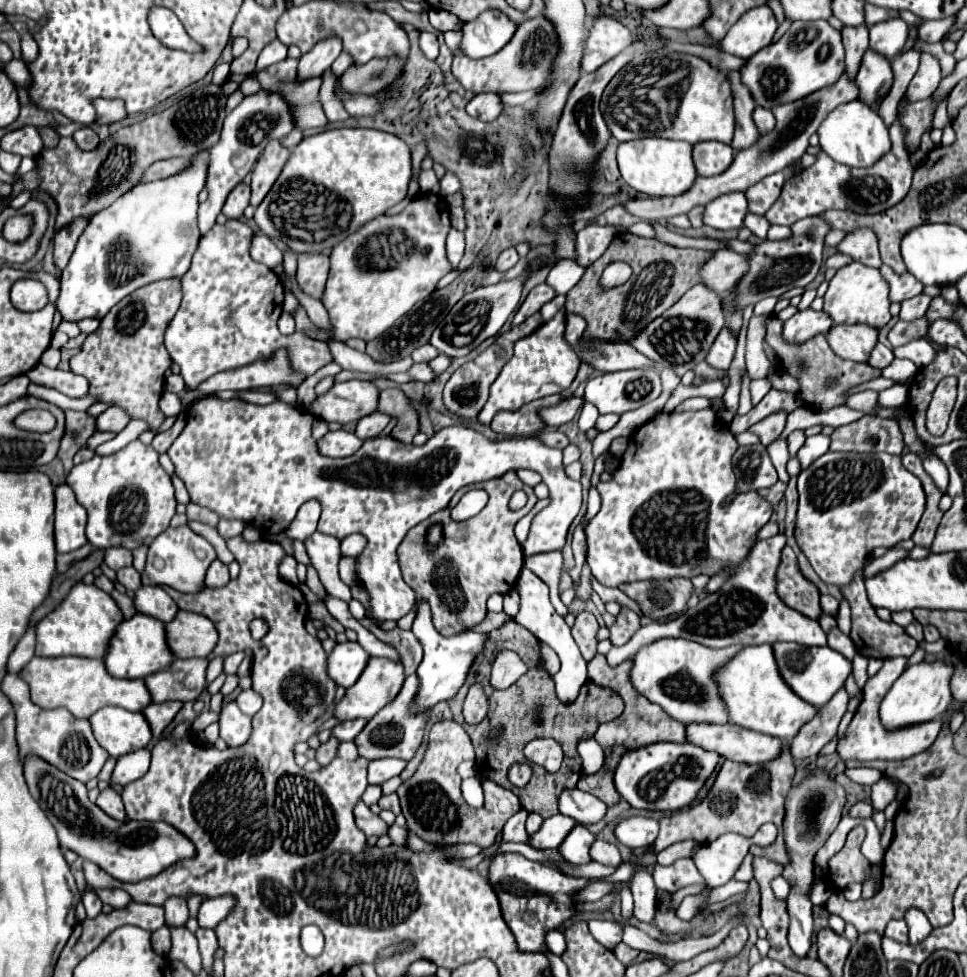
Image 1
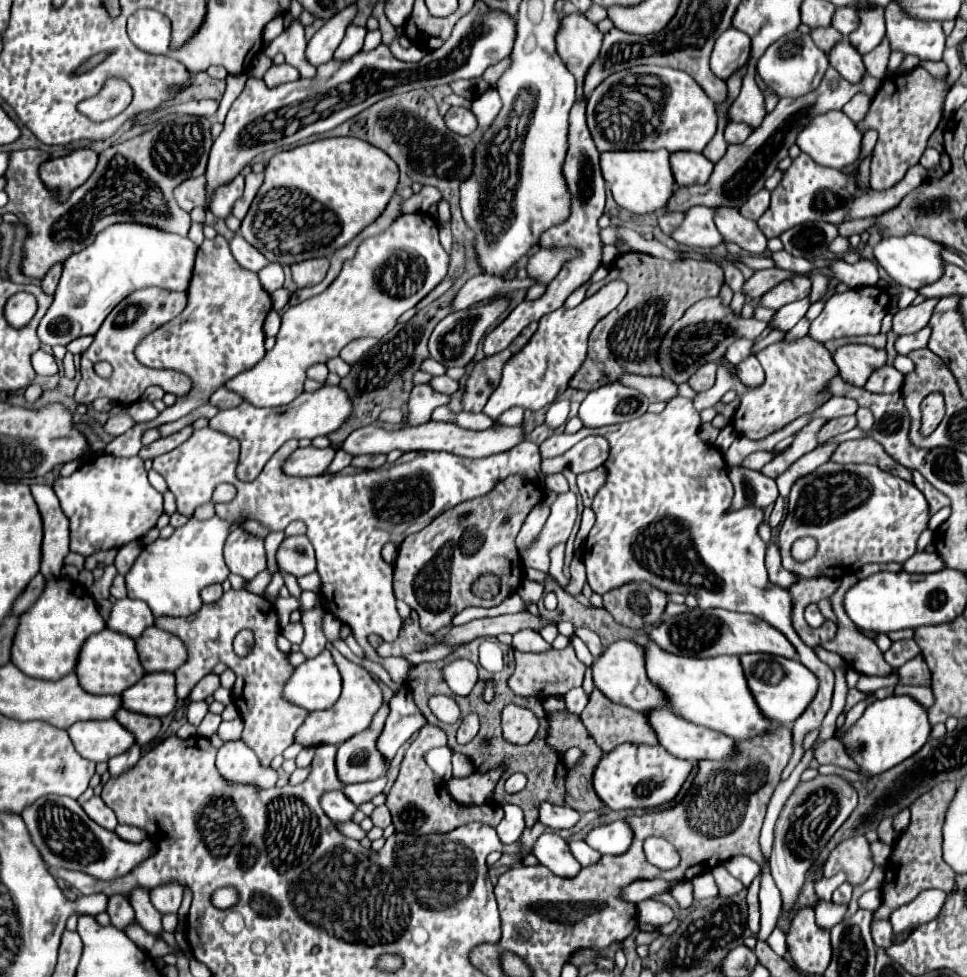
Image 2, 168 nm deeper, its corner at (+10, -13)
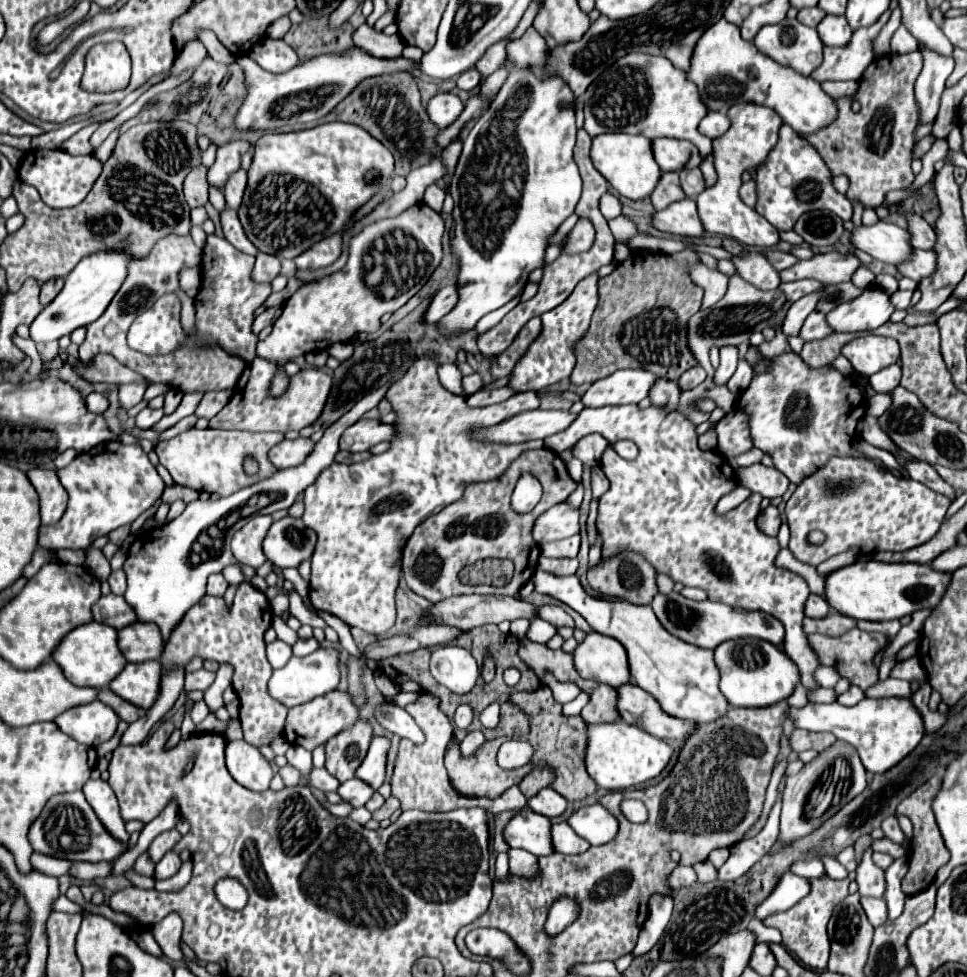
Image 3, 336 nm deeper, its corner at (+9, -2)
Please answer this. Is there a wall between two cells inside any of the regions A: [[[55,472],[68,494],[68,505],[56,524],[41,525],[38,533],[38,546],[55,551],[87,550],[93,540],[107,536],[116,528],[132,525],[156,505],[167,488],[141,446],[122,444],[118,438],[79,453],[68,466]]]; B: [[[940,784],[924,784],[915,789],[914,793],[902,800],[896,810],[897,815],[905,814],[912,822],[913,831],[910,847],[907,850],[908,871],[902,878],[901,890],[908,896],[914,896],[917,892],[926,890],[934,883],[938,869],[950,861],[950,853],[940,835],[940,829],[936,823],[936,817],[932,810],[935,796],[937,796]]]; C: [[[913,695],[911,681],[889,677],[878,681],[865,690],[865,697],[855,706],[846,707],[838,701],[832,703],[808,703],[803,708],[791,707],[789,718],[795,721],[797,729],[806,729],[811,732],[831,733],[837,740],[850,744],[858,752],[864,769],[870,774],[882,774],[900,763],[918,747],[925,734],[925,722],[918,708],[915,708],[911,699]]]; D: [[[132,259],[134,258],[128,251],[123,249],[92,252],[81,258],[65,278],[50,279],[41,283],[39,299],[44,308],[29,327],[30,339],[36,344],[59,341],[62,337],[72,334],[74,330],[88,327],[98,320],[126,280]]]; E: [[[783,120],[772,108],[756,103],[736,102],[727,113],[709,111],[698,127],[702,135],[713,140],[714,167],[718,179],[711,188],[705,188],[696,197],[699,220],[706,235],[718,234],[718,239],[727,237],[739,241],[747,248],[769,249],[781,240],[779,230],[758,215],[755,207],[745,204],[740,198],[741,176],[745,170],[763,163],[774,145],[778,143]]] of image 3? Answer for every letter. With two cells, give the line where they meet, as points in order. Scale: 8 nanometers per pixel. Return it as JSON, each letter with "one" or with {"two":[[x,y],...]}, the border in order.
{"A":"one","B":"one","C":{"two":[[865,697],[899,696],[910,698]]},"D":{"two":[[63,279],[62,286],[44,307]]},"E":{"two":[[727,113],[727,118],[730,122],[729,127],[713,140]]}}

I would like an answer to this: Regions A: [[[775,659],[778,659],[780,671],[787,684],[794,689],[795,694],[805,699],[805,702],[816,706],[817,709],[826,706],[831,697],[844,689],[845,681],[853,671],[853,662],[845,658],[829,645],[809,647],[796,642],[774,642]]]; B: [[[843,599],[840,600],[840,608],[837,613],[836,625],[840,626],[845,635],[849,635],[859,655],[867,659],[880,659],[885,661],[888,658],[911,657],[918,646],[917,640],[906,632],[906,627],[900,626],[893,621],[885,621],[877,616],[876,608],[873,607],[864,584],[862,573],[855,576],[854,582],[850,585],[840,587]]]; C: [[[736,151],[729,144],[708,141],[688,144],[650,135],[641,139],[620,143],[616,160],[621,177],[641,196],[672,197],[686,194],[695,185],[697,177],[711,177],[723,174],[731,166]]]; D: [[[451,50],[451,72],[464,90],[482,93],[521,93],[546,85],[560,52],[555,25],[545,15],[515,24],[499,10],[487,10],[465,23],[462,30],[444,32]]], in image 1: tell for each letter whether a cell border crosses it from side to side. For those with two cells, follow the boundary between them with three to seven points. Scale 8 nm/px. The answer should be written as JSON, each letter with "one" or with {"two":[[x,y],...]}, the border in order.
{"A":"one","B":{"two":[[844,596],[850,608],[851,624],[849,634]]},"C":{"two":[[693,145],[692,158],[698,176]]},"D":{"two":[[518,25],[500,49],[477,58],[467,55],[461,49],[462,30]]}}

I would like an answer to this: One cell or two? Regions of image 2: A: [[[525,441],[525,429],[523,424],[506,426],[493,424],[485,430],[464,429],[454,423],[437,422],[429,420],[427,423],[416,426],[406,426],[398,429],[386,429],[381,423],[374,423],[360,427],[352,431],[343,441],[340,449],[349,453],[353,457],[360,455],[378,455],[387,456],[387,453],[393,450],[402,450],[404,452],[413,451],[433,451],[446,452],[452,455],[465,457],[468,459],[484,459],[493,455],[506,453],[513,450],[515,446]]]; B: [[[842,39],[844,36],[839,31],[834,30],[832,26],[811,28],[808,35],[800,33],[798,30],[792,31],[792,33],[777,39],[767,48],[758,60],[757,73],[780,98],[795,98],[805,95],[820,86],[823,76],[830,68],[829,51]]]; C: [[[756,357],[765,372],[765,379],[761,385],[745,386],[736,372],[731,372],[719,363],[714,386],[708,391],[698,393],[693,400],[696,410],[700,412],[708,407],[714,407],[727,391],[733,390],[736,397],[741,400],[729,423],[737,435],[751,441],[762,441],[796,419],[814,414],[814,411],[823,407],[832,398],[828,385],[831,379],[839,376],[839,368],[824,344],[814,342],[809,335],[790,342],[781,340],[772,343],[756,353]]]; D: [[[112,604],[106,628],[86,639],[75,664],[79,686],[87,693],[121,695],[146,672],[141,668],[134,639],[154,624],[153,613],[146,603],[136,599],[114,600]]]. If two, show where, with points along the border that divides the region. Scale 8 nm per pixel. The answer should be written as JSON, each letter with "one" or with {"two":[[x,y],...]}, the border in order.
{"A":"one","B":{"two":[[808,34],[817,45],[827,54]]},"C":"one","D":{"two":[[106,628],[117,633],[127,634],[133,639]]}}

